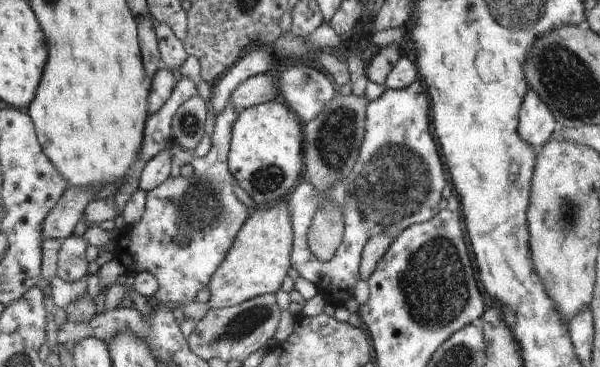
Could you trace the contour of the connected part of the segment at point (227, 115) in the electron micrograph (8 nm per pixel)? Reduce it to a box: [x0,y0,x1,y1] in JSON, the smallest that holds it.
[114,101,251,308]

